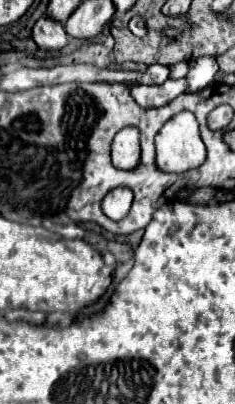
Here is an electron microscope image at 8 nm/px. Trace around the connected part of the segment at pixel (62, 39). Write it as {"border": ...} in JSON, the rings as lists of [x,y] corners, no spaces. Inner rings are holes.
{"border":[[[41,17],[35,23],[31,37],[37,43],[37,47],[45,51],[61,51],[69,43],[69,35],[65,33],[63,25],[47,17]]]}

